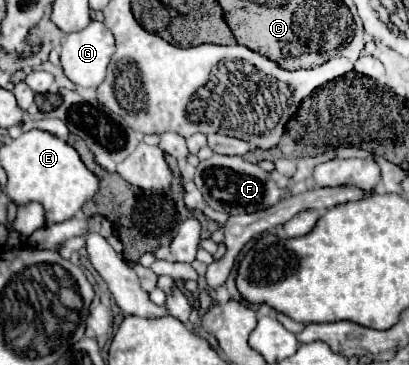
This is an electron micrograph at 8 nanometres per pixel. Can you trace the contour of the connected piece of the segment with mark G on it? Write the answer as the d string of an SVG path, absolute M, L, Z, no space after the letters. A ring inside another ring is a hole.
M92 20L84 30L72 32L72 34L66 36L66 42L62 44L62 50L60 50L60 60L62 60L64 74L76 86L96 88L106 78L106 66L108 66L114 50L116 50L116 40L114 40L112 32L106 28L104 22Z

